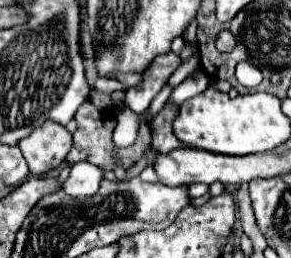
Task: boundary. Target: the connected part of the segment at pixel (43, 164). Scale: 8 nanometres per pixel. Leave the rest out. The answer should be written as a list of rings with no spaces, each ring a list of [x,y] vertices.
[[[43,122],[37,130],[33,130],[33,134],[19,142],[19,148],[31,174],[39,176],[65,162],[65,156],[71,150],[71,134],[57,122]]]

